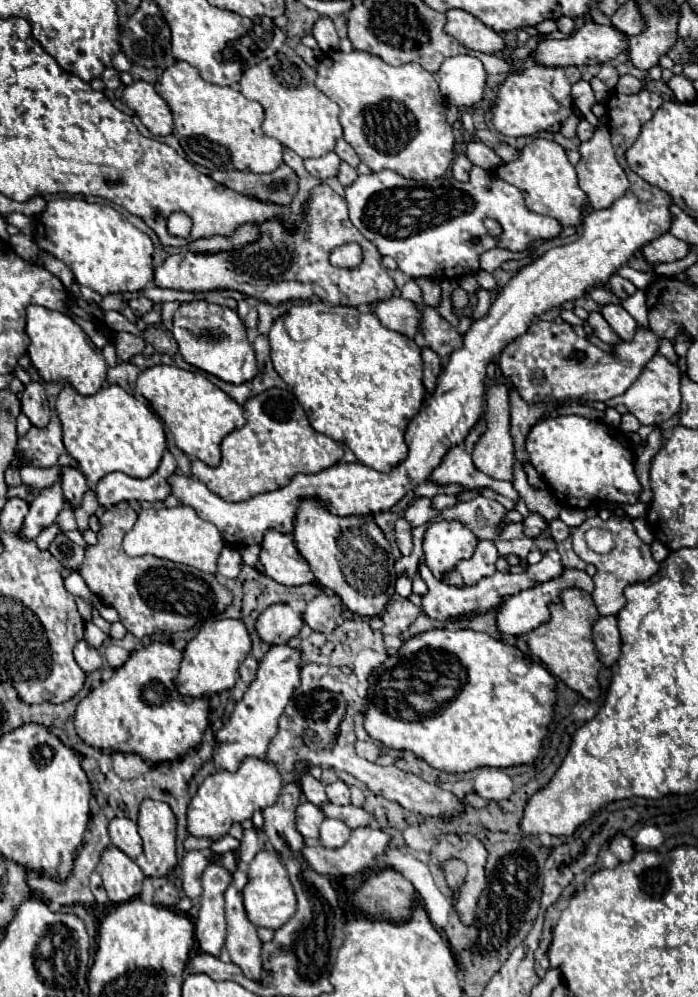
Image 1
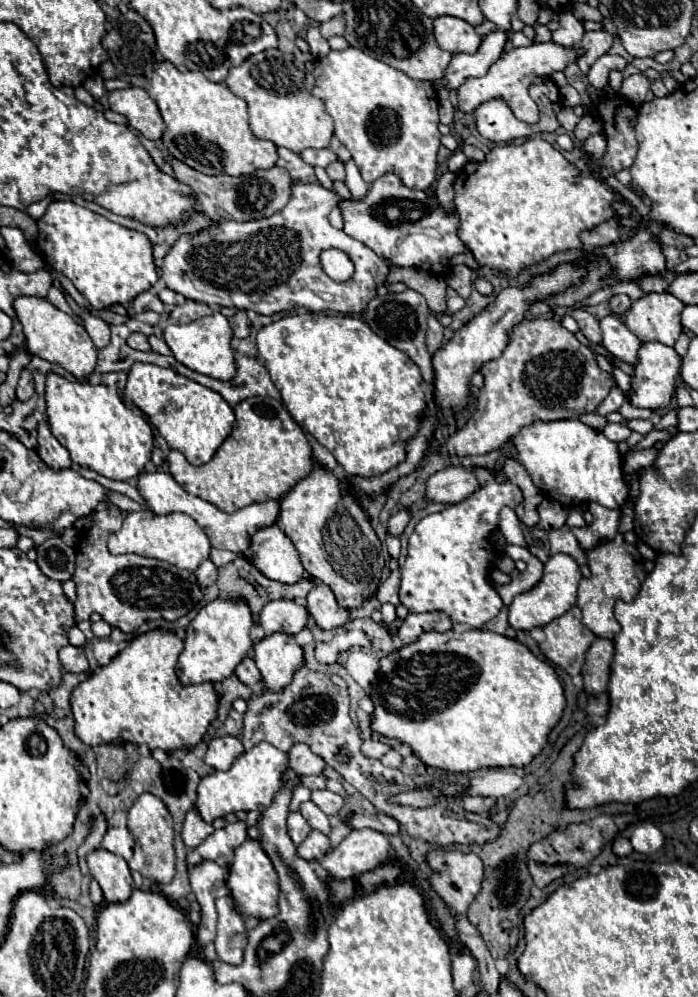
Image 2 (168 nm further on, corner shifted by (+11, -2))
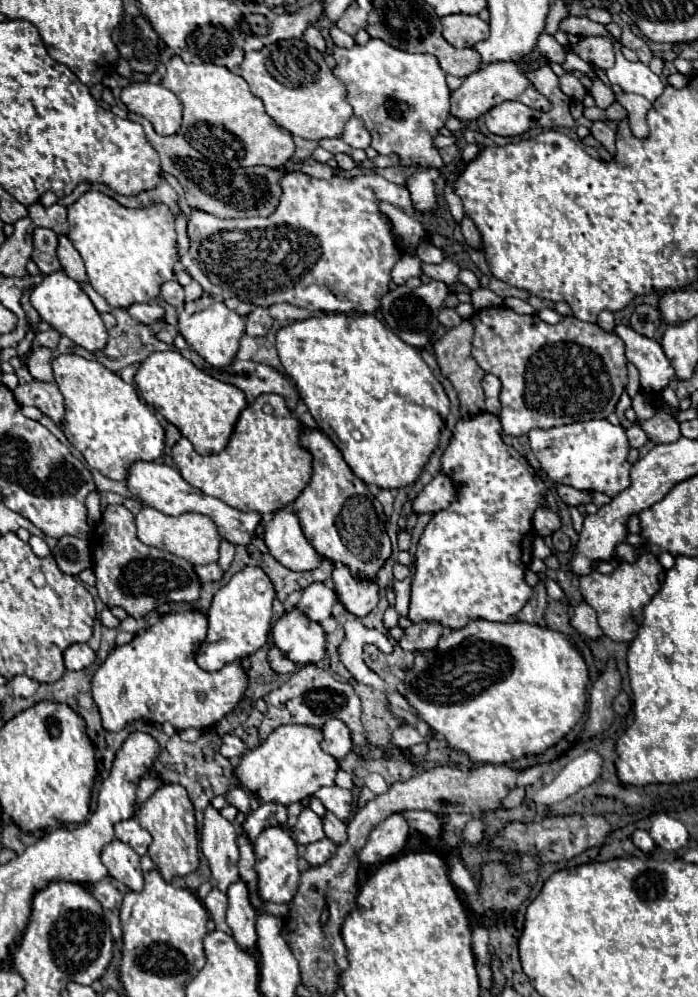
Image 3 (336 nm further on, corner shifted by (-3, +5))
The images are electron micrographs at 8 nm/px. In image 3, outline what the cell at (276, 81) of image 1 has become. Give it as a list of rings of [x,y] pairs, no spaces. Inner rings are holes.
[[[283,40],[277,44],[265,46],[265,50],[247,52],[243,64],[239,66],[239,74],[251,86],[251,92],[263,100],[265,112],[293,136],[301,136],[307,140],[323,140],[323,138],[339,138],[343,134],[345,122],[353,116],[353,108],[347,102],[345,86],[333,76],[321,52],[313,50],[313,58],[309,56],[309,46],[303,40]]]

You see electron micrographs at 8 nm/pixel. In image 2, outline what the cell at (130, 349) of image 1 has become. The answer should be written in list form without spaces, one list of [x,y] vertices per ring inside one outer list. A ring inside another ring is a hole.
[[[131,333],[129,339],[127,339],[127,345],[131,349],[139,349],[139,351],[151,351],[149,343],[147,343],[147,337],[143,333]]]

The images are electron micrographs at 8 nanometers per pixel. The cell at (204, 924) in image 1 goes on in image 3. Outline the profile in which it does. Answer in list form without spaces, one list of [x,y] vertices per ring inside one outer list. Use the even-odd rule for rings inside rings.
[[[207,806],[203,832],[201,832],[201,850],[209,860],[213,880],[221,892],[227,892],[231,882],[239,880],[237,872],[237,832],[229,820],[225,820],[219,810]]]

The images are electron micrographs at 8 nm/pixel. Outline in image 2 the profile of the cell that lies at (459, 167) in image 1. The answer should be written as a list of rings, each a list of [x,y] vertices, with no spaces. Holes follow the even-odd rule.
[[[445,171],[435,185],[435,195],[445,209],[453,209],[453,195],[455,195],[453,181],[455,181],[455,175],[451,171]]]

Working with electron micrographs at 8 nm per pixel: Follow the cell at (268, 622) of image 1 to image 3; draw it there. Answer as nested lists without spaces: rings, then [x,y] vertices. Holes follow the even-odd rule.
[[[313,582],[303,590],[303,596],[297,604],[299,610],[303,610],[311,620],[323,622],[327,616],[331,616],[331,608],[337,602],[337,594],[333,588],[329,588],[325,582]]]

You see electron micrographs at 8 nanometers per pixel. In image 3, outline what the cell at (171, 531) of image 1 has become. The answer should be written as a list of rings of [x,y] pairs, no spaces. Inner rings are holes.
[[[143,506],[141,512],[135,516],[135,522],[137,522],[137,538],[147,546],[167,550],[191,564],[211,564],[219,558],[221,536],[209,516],[203,516],[197,512],[187,512],[181,516],[167,516],[151,506]]]

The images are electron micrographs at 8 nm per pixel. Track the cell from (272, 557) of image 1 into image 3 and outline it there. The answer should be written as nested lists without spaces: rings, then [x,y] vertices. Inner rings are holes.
[[[287,508],[275,510],[275,516],[267,524],[263,540],[271,556],[289,570],[295,572],[315,570],[321,562],[321,556],[313,550],[313,546],[303,536],[299,518]]]

